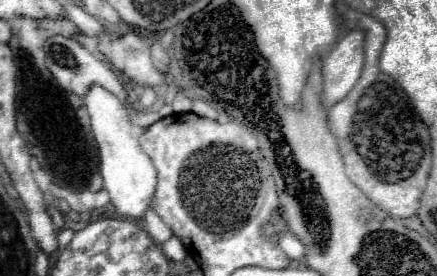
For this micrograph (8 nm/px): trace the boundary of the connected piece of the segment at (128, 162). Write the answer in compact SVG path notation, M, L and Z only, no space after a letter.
M91 85L85 95L85 105L91 117L91 131L99 147L99 169L103 177L103 189L109 193L111 203L115 205L119 215L143 217L155 193L157 173L149 157L139 147L139 131L135 131L135 125L131 123L123 101L101 85Z

